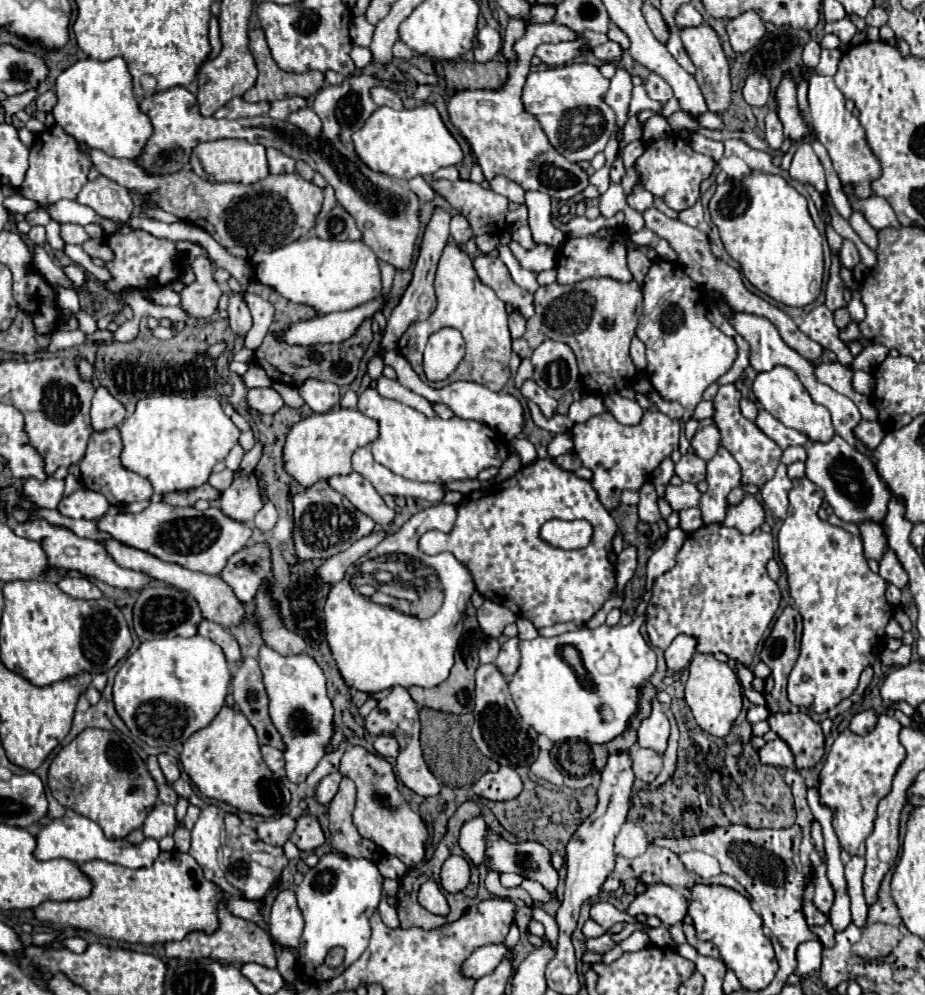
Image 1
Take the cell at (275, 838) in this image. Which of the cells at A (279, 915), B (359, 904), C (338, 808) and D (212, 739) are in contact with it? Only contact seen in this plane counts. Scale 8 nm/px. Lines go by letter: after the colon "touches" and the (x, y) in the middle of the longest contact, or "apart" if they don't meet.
A: apart
B: apart
C: apart
D: touches (275, 816)

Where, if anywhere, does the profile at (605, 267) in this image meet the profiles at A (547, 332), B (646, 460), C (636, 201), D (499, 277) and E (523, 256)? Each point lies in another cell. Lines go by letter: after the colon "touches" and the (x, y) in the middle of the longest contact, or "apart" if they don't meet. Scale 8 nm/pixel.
A: touches (594, 277)
B: apart
C: apart
D: apart
E: touches (556, 259)

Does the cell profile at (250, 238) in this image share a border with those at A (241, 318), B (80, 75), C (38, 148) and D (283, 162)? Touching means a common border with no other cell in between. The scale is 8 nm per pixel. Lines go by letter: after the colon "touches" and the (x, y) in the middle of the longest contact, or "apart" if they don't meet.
A: apart
B: touches (110, 155)
C: touches (89, 157)
D: touches (281, 173)

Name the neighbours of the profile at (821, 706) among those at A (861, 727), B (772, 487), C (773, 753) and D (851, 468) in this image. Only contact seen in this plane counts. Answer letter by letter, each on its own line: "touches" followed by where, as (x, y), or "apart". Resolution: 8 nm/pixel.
A: apart
B: touches (788, 500)
C: apart
D: touches (816, 485)

